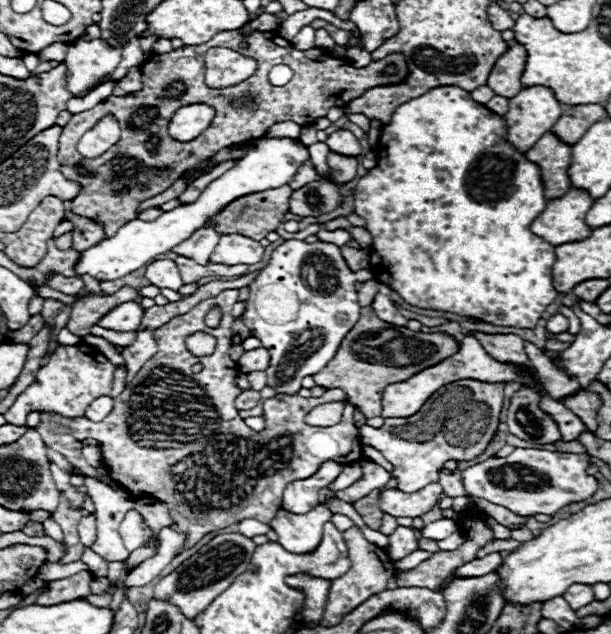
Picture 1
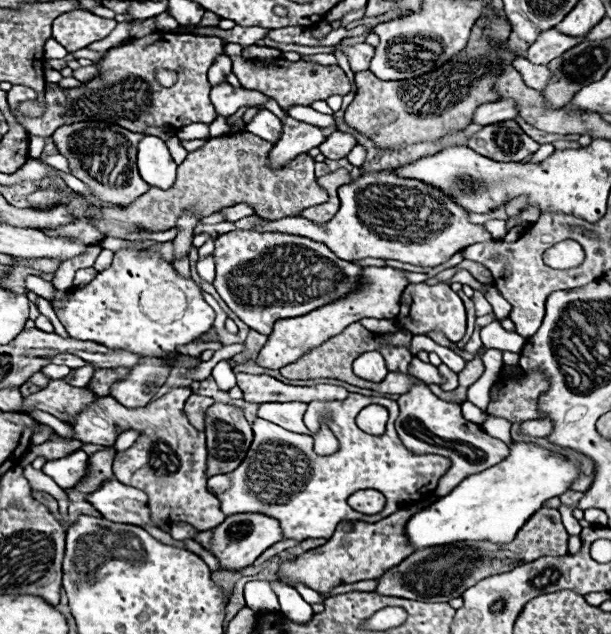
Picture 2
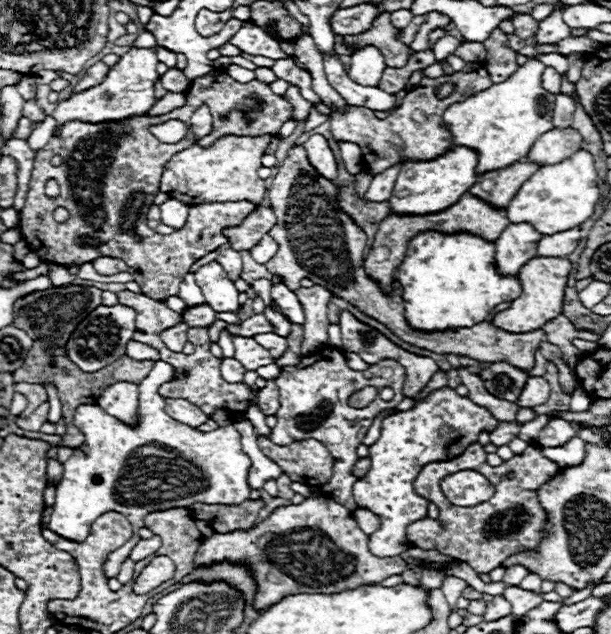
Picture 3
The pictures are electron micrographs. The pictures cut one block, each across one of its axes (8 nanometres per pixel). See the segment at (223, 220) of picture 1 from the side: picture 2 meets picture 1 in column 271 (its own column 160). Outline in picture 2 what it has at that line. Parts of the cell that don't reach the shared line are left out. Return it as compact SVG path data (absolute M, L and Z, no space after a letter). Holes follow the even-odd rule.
M244 132L244 134L226 134L220 138L210 138L202 148L188 152L186 160L178 166L176 184L172 190L150 188L146 194L138 196L132 204L120 206L100 206L98 212L90 218L92 226L104 236L124 238L132 232L164 232L176 226L176 220L184 212L192 212L198 218L210 216L222 208L248 202L254 206L256 214L266 220L278 220L284 216L296 216L308 206L316 206L328 200L328 194L316 184L314 176L314 158L300 154L284 170L268 170L268 150L274 144L264 142L262 138Z

